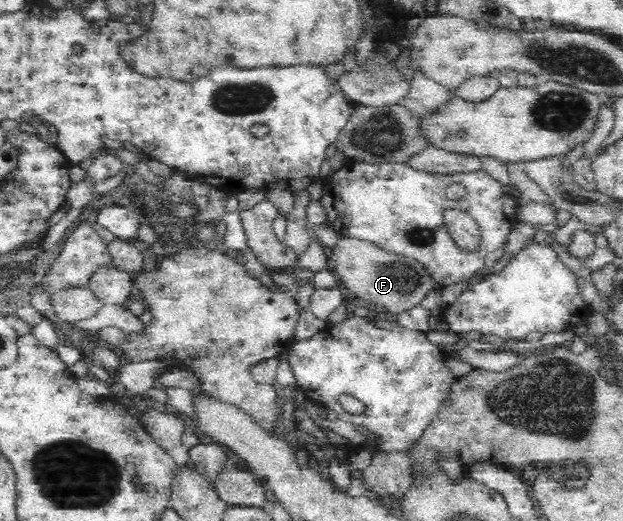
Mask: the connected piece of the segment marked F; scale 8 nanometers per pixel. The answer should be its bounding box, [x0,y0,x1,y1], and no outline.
[329,237,436,317]

